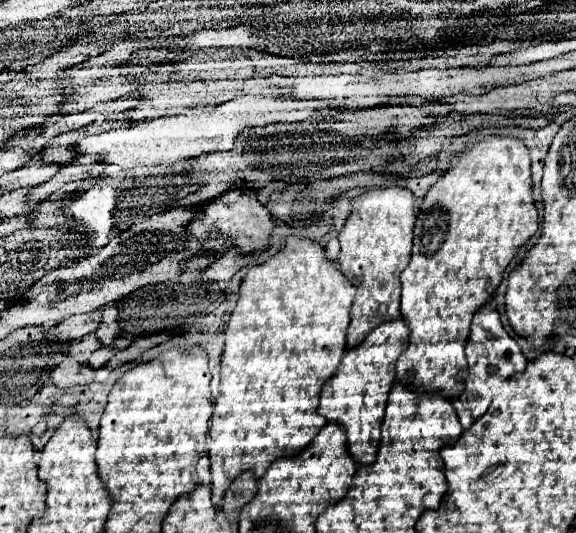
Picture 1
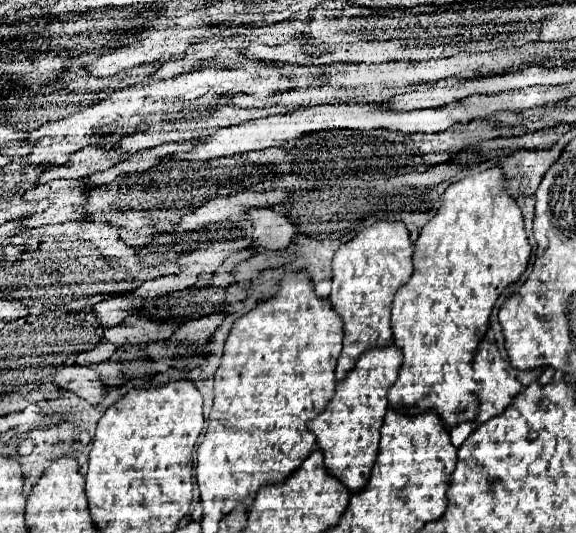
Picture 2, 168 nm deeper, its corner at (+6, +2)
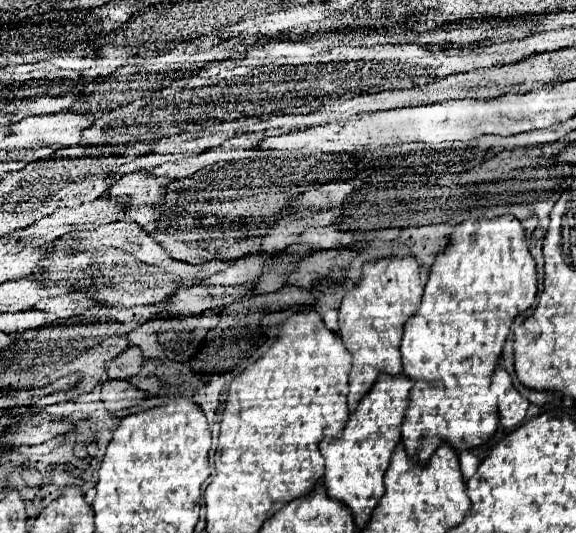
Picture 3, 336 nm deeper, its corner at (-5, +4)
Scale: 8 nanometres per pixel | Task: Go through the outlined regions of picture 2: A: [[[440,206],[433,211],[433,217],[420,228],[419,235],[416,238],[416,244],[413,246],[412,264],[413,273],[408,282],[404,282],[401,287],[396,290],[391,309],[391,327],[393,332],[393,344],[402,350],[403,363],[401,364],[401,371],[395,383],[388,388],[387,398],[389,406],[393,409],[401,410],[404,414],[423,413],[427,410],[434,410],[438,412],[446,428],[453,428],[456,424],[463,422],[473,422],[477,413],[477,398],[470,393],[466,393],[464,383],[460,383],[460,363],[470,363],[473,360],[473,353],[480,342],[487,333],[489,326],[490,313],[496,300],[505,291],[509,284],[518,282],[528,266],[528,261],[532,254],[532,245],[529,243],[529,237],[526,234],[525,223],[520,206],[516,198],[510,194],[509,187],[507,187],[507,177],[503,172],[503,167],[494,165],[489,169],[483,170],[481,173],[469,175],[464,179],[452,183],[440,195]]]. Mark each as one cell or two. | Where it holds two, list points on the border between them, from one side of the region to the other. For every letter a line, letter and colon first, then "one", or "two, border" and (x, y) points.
A: one

